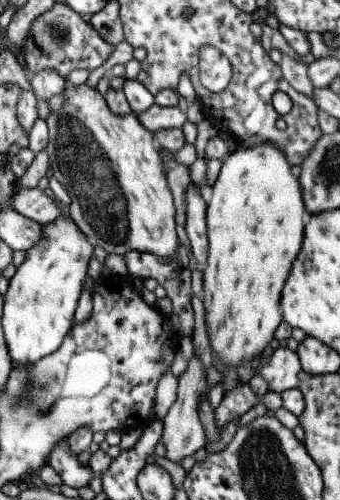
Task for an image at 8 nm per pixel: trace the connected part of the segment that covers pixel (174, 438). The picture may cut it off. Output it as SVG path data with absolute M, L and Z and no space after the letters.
M193 356L188 360L186 369L183 374L177 379L177 390L174 404L170 406L166 416L160 420L162 424L161 442L164 445L164 458L167 461L172 461L174 464L180 465L180 459L194 455L198 449L204 447L204 431L202 424L198 420L198 406L202 400L207 398L208 388L204 381L204 369L200 366L198 358Z

